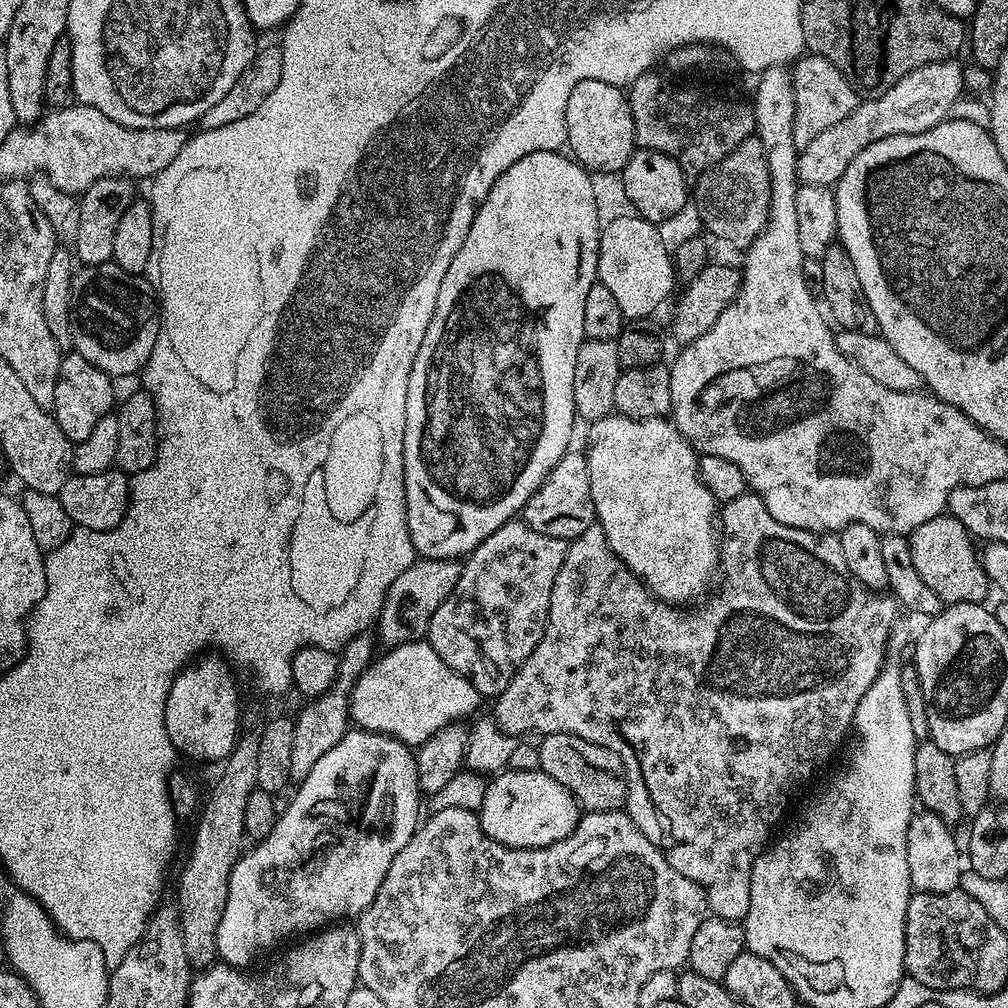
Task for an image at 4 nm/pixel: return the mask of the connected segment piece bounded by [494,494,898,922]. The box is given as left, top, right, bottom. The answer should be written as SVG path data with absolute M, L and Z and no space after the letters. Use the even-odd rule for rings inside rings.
M745 494L727 501L719 509L718 528L722 533L718 568L722 576L724 572L724 581L720 584L720 596L714 597L708 608L701 612L677 611L673 605L653 596L621 562L618 554L614 554L599 522L582 530L582 534L569 543L562 570L558 570L558 578L554 578L546 630L530 658L526 658L514 678L510 678L510 686L495 697L494 721L501 731L515 738L523 737L523 732L540 732L541 737L565 732L586 738L598 746L606 746L618 754L628 779L626 811L634 826L654 842L678 874L690 878L690 882L704 891L711 915L729 922L740 922L750 910L750 878L754 862L768 847L772 827L783 818L792 795L839 750L840 743L853 731L858 702L862 702L862 694L874 686L874 678L880 676L884 667L888 639L898 622L898 605L891 595L869 591L850 574L846 558L842 558L839 535L817 534L807 528L786 526L773 518L758 495Z

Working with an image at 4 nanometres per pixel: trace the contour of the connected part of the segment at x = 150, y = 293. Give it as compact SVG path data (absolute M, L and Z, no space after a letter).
M111 262L81 267L72 277L70 326L72 348L82 358L86 358L86 362L98 366L98 370L113 378L132 376L135 372L137 375L150 358L160 333L160 313L154 289L144 276L132 276Z

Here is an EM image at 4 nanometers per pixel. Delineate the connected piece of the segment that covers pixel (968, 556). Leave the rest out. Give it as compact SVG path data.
M941 514L922 522L910 533L908 542L910 558L914 558L914 567L918 569L918 578L938 594L938 598L949 604L979 604L985 598L990 581L980 561L980 552L974 543L974 537L968 533L951 514Z

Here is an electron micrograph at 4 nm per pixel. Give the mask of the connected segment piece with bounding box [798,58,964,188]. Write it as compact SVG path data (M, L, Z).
M953 58L930 62L918 70L910 70L906 78L894 82L894 86L881 96L861 99L855 110L842 118L842 122L834 122L834 126L822 130L818 138L800 149L799 183L823 188L835 186L846 166L854 162L854 154L858 154L858 150L866 150L870 142L878 142L894 134L922 134L947 120L950 106L961 99L963 92L960 91L964 88L964 72L958 61Z

